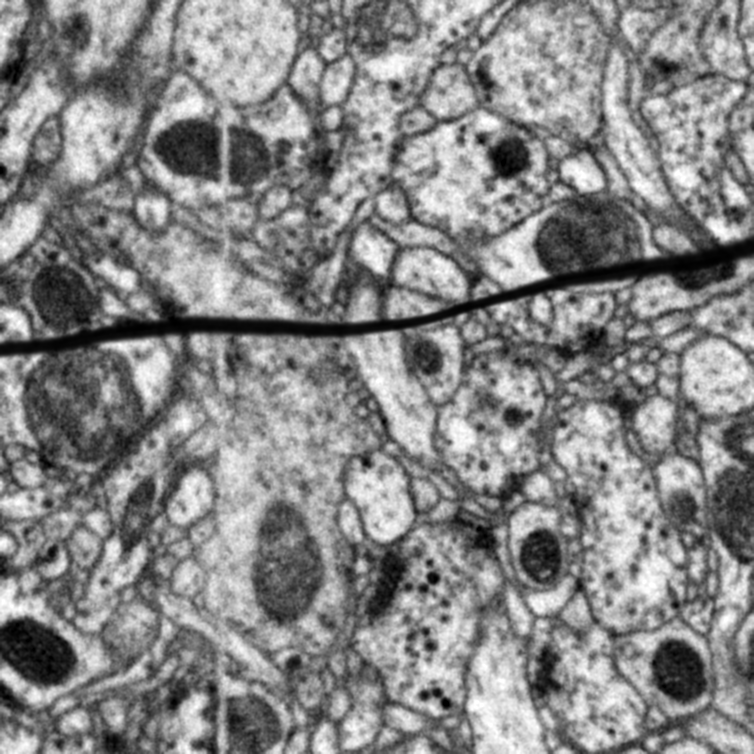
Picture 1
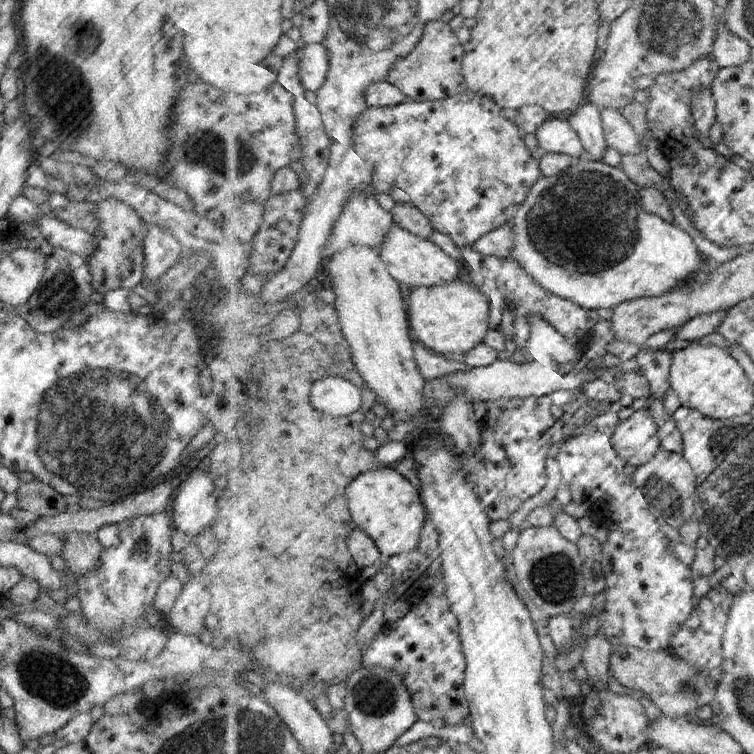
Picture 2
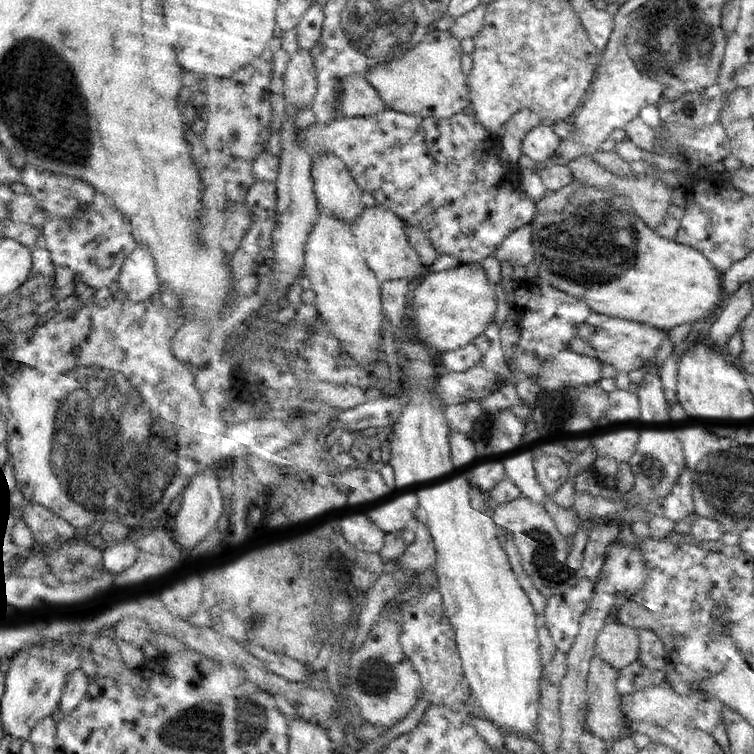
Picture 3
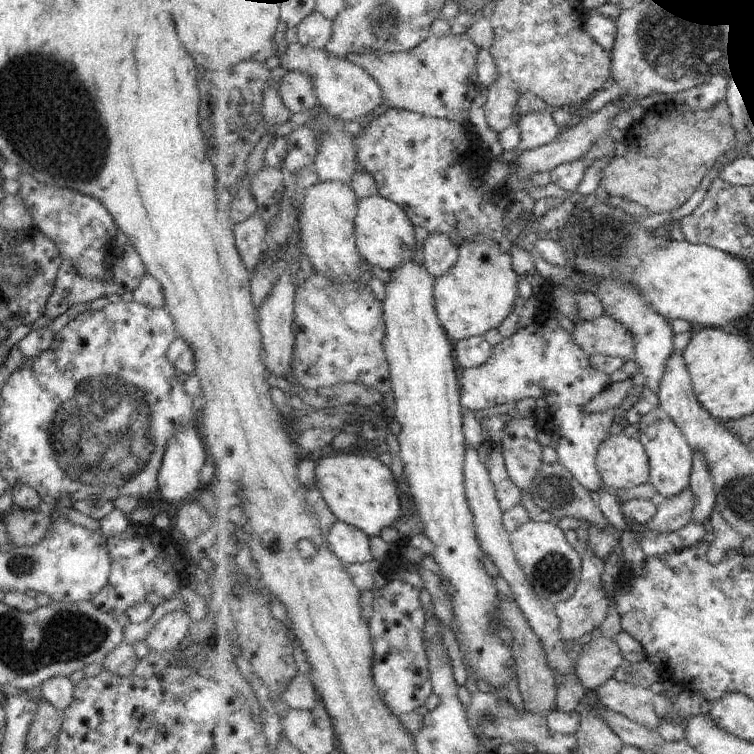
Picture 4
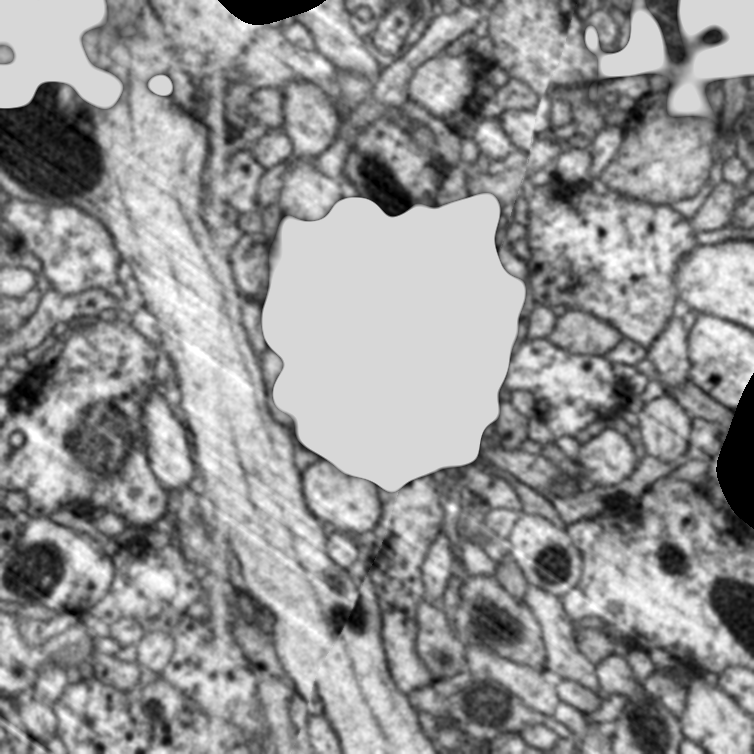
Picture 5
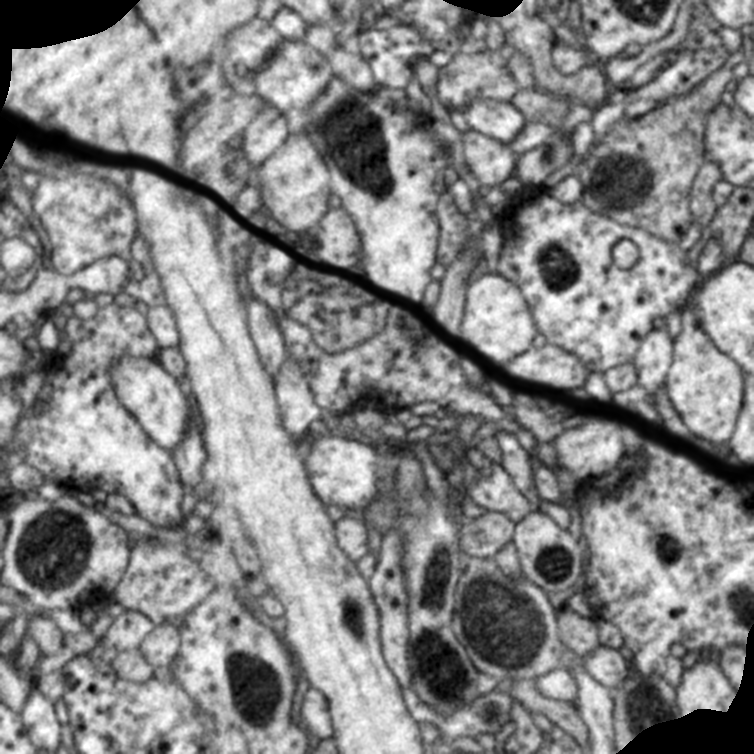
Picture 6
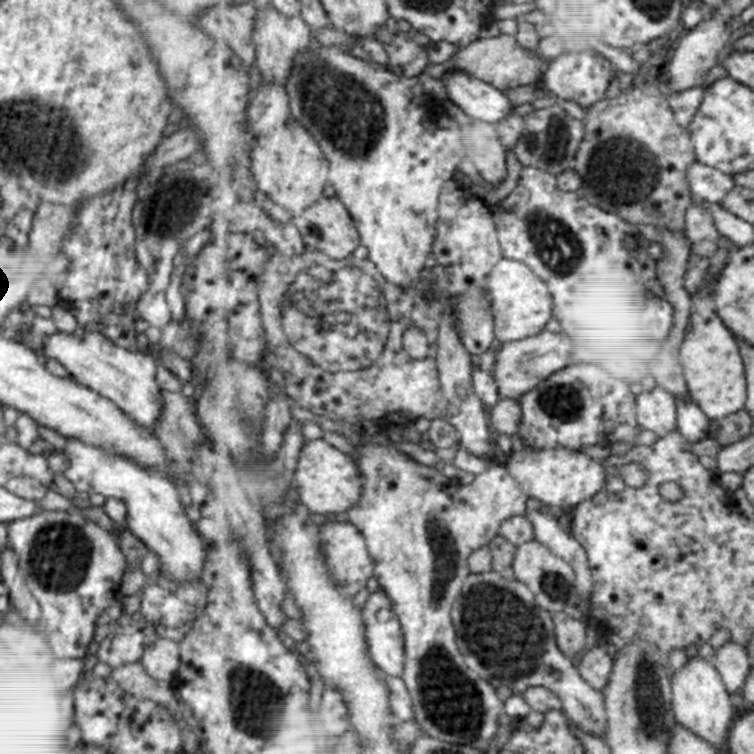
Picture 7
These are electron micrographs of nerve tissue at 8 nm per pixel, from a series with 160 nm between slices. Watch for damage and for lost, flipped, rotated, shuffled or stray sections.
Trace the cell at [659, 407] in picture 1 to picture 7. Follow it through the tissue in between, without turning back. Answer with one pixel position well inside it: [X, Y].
[563, 478]

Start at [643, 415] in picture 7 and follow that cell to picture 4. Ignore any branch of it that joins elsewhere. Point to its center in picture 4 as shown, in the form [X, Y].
[672, 459]

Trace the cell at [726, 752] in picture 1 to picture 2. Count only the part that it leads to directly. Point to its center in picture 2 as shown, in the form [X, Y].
[678, 735]

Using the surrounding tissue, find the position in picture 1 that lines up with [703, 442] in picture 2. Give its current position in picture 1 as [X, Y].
[710, 436]

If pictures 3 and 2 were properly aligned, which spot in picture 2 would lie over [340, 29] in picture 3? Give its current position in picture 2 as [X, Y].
[340, 19]

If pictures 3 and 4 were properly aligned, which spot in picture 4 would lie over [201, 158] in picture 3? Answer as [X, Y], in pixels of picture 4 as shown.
[210, 156]

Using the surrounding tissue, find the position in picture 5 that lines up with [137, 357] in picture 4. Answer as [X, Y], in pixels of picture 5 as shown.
[133, 367]

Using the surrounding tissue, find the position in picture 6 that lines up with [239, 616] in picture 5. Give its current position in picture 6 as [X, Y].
[245, 601]

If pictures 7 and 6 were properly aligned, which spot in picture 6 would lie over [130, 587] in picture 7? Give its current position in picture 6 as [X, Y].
[133, 581]

